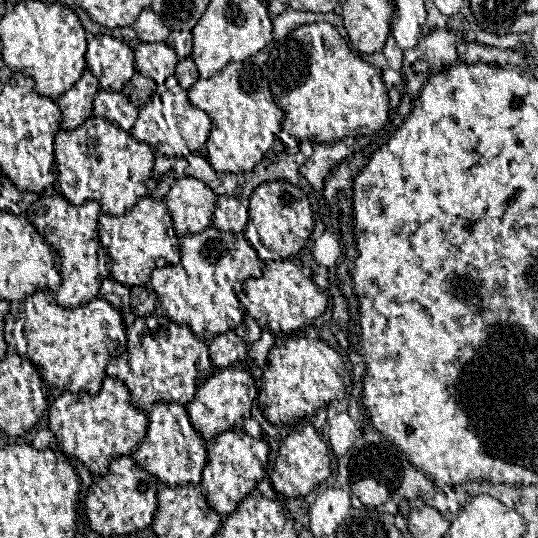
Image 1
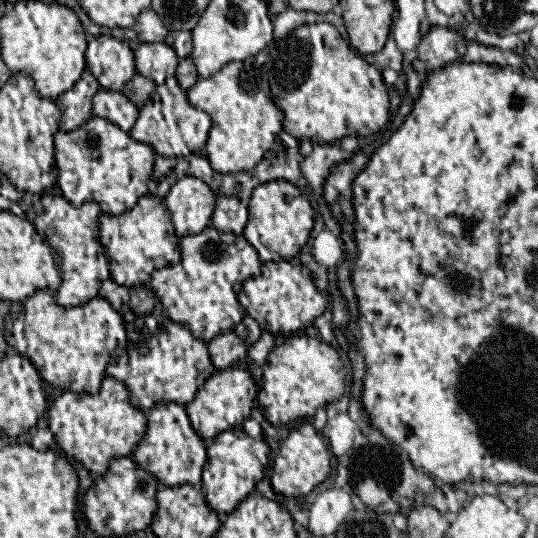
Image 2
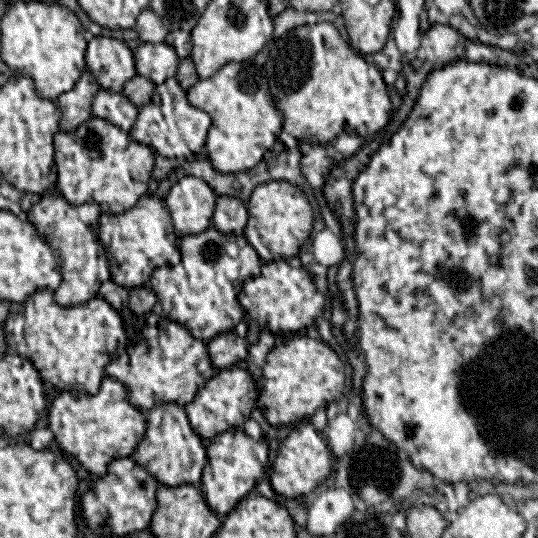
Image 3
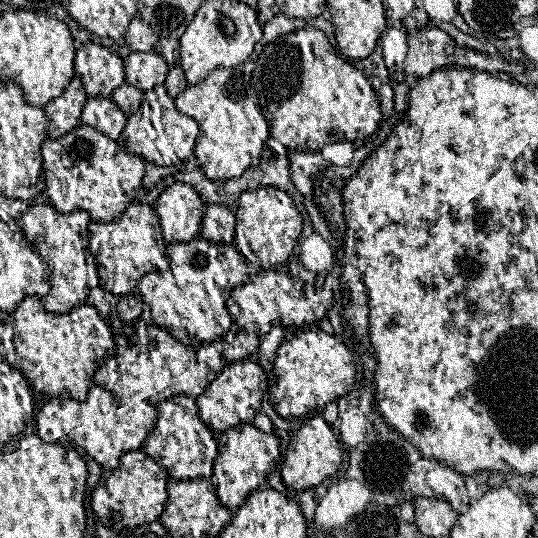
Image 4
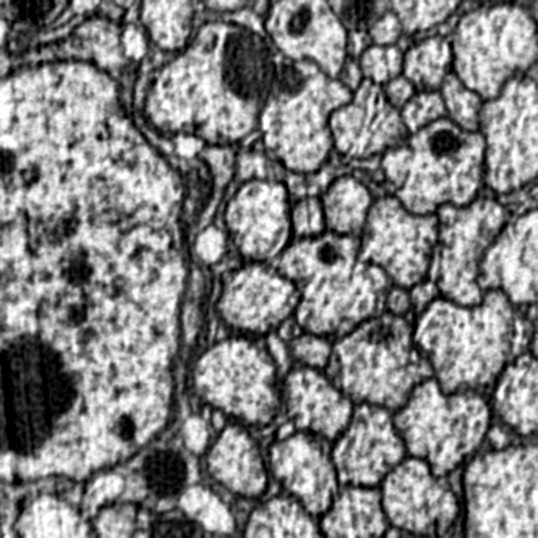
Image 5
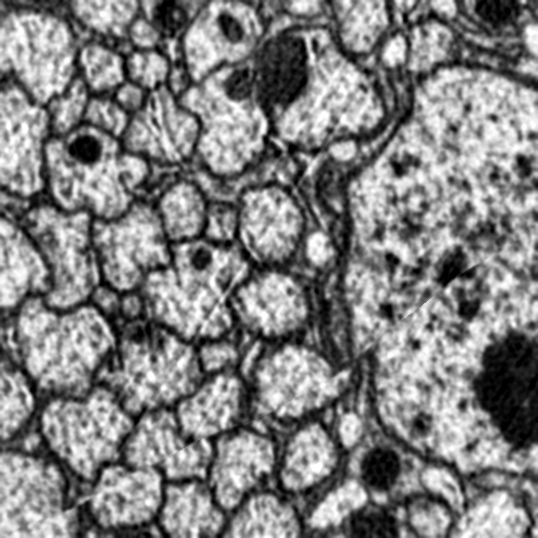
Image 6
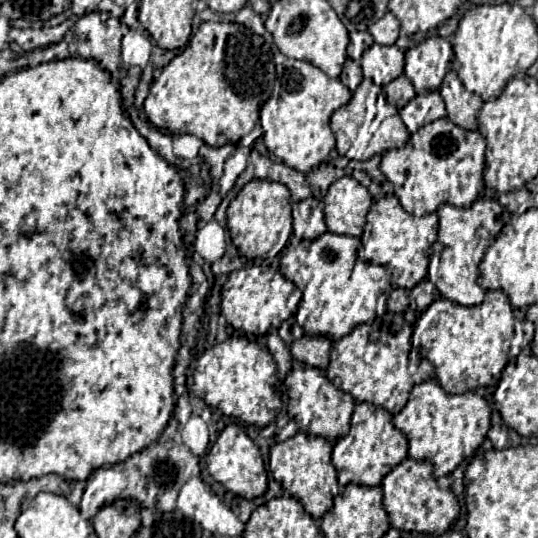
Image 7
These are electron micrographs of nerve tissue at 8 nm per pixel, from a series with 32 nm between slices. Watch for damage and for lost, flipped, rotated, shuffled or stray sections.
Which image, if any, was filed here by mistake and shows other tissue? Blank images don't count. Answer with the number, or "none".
none

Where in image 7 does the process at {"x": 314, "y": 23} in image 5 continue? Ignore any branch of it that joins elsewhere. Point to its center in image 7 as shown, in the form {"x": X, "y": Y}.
{"x": 304, "y": 27}

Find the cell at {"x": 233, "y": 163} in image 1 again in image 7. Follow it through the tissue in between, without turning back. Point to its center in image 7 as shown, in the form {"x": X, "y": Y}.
{"x": 295, "y": 117}

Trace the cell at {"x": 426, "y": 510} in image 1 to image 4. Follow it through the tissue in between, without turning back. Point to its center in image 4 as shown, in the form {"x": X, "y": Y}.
{"x": 434, "y": 518}

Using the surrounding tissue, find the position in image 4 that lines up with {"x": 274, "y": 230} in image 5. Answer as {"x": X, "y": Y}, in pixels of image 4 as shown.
{"x": 252, "y": 237}

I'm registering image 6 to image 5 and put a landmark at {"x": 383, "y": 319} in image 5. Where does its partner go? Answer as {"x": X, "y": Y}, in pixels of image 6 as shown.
{"x": 146, "y": 324}

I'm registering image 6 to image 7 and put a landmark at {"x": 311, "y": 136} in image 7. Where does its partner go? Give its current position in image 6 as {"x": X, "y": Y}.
{"x": 218, "y": 141}

